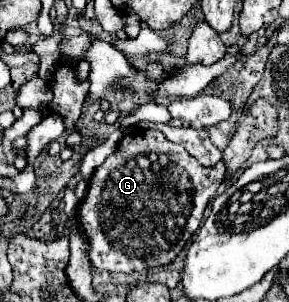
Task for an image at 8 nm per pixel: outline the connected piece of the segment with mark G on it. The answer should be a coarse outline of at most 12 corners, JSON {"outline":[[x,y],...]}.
{"outline":[[134,129],[78,205],[100,271],[168,265],[226,179]]}

